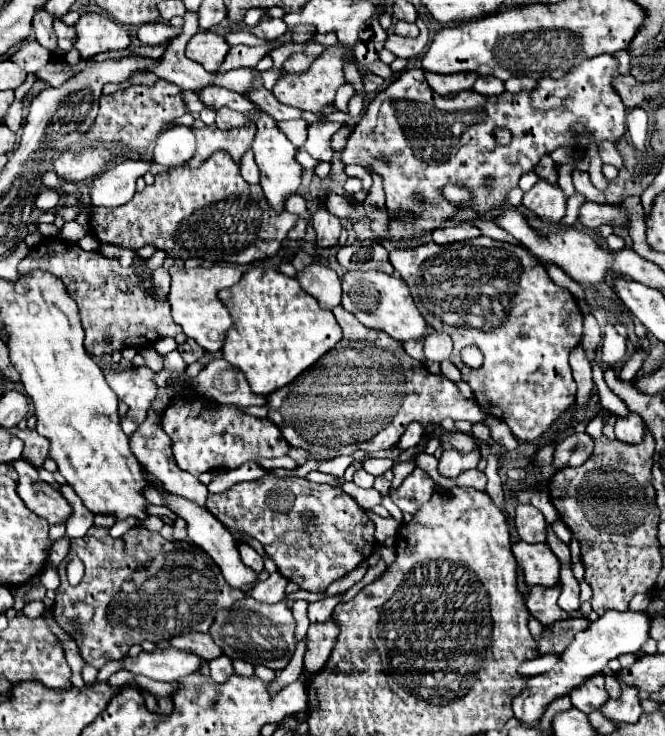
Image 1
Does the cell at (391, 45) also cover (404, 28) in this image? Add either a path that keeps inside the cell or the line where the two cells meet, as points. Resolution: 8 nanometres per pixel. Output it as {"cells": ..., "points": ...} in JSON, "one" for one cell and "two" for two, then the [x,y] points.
{"cells":"two","points":[[391,31],[393,31],[396,35],[414,38],[419,35],[419,26],[417,26],[416,23]]}

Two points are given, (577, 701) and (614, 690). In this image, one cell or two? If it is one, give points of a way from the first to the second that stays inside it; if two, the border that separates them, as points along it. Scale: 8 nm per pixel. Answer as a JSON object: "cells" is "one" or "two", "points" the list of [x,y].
{"cells":"two","points":[[602,672],[605,679],[605,688],[607,690],[607,693],[609,694],[609,698]]}

